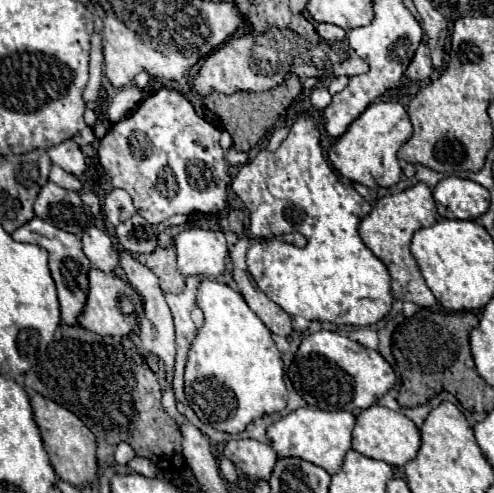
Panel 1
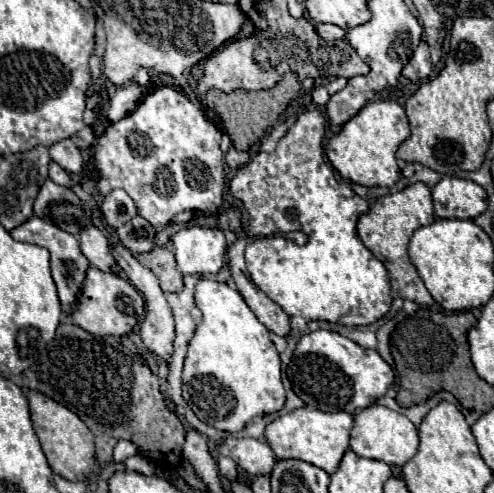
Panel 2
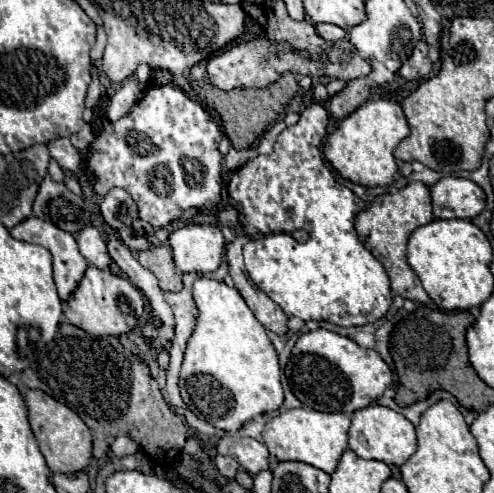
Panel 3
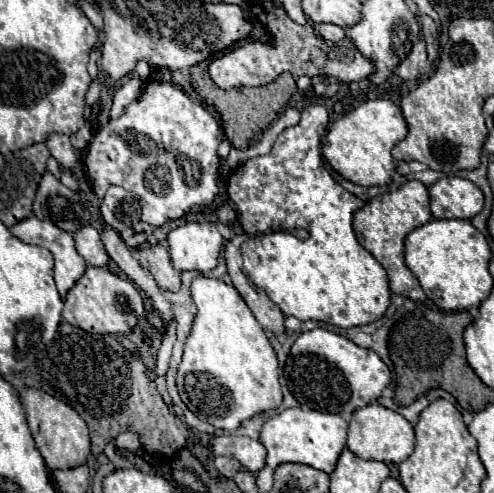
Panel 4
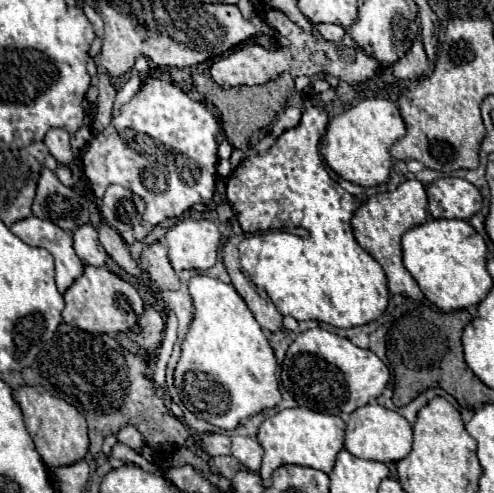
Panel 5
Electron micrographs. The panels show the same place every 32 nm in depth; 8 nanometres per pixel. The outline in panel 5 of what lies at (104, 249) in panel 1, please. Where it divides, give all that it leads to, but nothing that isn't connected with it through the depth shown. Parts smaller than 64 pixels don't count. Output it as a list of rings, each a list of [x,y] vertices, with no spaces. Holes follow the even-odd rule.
[[[82,224],[74,230],[74,250],[84,264],[90,266],[104,266],[108,254],[104,252],[102,244],[98,242],[96,228],[90,224]]]

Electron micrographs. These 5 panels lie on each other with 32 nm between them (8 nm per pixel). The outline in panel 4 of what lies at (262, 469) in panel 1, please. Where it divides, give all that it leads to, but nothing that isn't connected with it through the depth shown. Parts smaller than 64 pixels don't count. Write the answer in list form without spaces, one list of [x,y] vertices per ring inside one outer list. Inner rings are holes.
[[[214,436],[210,440],[210,448],[214,456],[234,456],[244,468],[248,468],[252,474],[256,474],[264,466],[266,450],[258,440],[252,440],[248,436]]]

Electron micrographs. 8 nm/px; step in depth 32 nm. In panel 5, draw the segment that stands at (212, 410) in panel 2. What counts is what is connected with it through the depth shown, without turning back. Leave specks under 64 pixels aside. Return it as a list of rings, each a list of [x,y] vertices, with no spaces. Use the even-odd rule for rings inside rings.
[[[196,274],[190,278],[188,288],[196,312],[182,340],[174,386],[194,416],[222,430],[234,430],[240,420],[274,408],[280,402],[276,358],[250,308],[232,284]]]

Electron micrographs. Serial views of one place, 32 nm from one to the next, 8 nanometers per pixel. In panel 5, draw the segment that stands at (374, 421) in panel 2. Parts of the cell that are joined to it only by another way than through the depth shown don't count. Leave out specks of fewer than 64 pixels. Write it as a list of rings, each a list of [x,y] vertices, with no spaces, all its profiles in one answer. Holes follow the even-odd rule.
[[[368,402],[348,416],[344,448],[362,460],[378,460],[384,464],[398,462],[412,450],[412,426],[398,412],[392,412],[376,402]]]

